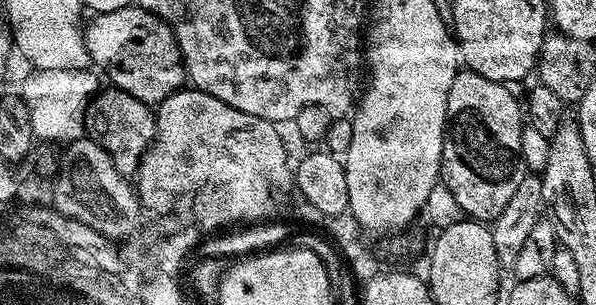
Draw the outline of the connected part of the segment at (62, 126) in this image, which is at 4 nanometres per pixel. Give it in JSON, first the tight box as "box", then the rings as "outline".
{"box":[20,69,99,145],"outline":[[[87,69],[31,70],[23,81],[20,96],[28,107],[30,123],[37,140],[62,145],[76,141],[85,134],[86,111],[90,100],[99,92],[97,77]]]}

